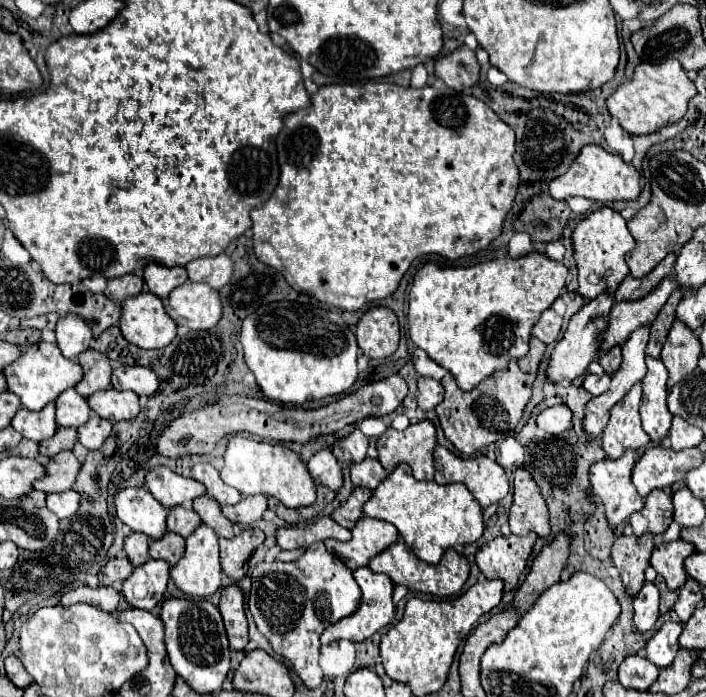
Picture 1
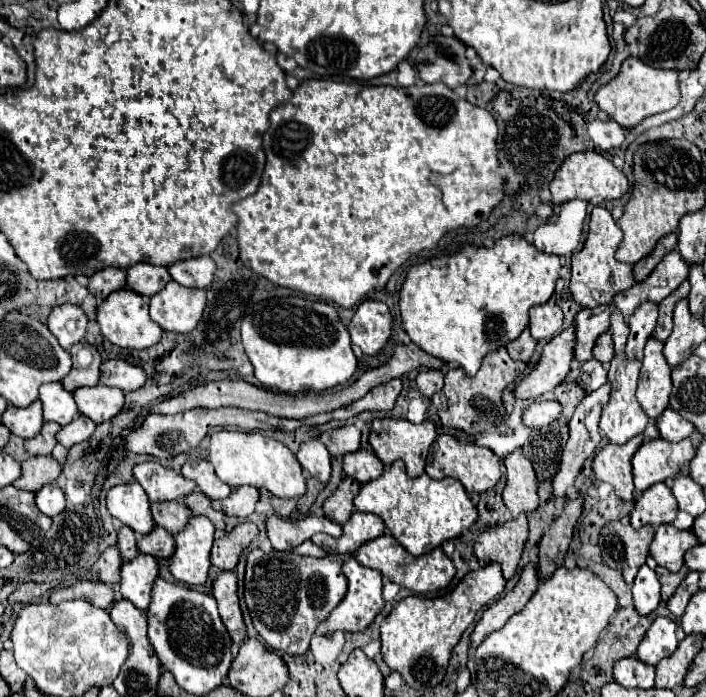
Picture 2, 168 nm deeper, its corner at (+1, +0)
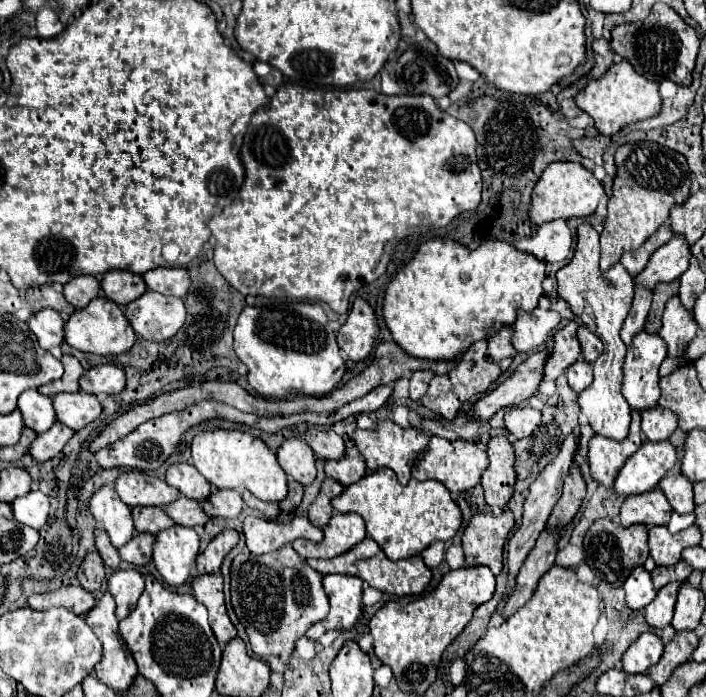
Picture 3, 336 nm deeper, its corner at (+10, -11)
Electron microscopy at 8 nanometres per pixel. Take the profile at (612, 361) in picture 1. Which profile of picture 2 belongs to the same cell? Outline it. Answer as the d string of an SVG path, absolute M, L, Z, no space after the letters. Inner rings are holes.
M604 332L598 340L596 340L596 346L594 346L594 358L600 360L602 364L608 364L614 356L614 342L612 342L612 336L610 332Z

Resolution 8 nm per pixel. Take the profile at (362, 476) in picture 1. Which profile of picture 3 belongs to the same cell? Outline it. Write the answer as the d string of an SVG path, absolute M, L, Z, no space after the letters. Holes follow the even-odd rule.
M357 455L357 457L339 459L339 461L327 461L325 473L327 477L339 481L343 487L349 487L367 475L367 467L365 467L365 459Z

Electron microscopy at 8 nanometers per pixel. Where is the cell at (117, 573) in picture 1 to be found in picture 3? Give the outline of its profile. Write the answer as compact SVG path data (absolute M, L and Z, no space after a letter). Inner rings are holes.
M91 549L77 571L77 581L83 589L97 593L105 581L105 565L95 549Z

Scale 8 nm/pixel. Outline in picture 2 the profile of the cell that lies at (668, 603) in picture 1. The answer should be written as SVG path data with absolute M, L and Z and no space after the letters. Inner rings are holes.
M662 566L656 568L658 580L660 580L660 584L662 584L662 600L668 600L668 598L672 596L672 592L676 592L678 584L682 582L682 578L684 578L688 572L690 572L690 570L688 570L686 566L682 566L678 572L670 572L670 570L662 568Z

